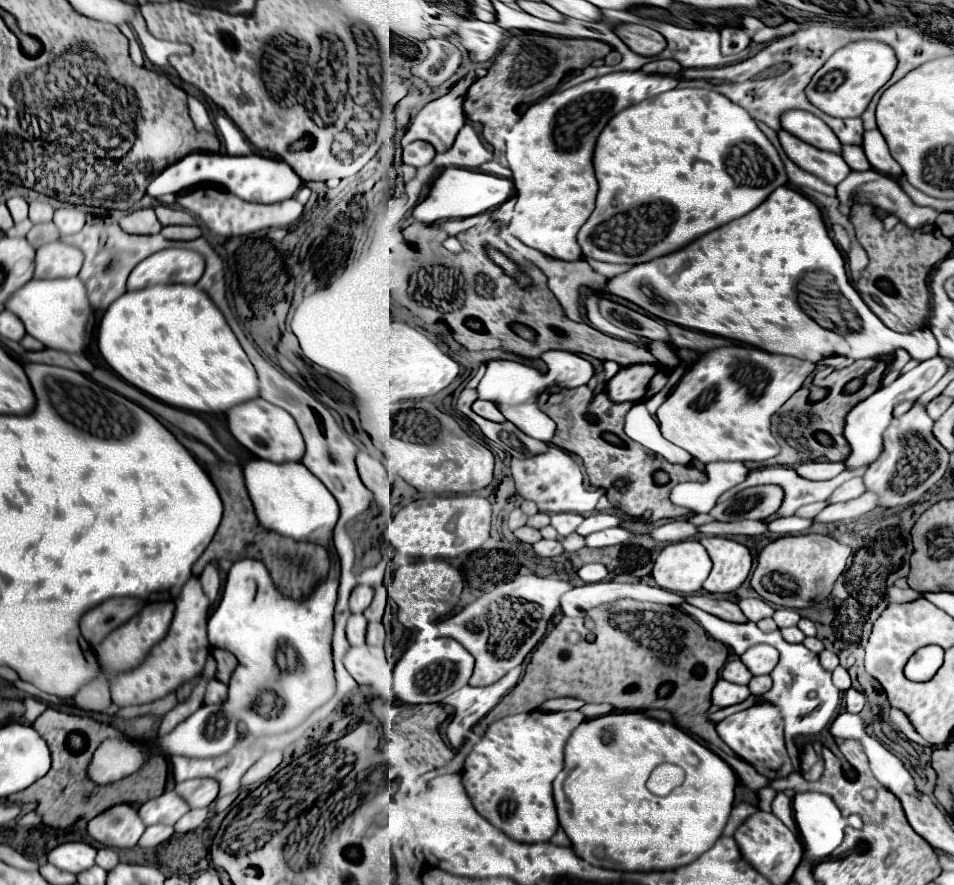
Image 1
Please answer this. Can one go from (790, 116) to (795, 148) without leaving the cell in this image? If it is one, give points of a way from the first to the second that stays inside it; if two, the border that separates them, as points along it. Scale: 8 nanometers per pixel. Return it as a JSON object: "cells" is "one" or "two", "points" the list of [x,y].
{"cells":"two","points":[[780,128],[798,137],[801,141],[810,143],[817,149],[842,155]]}

